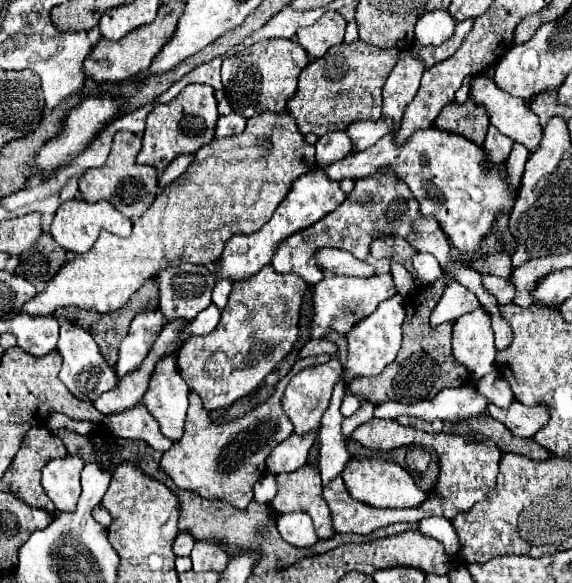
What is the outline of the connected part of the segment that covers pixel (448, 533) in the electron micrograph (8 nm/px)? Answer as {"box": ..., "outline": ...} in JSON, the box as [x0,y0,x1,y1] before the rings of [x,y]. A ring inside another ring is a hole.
{"box":[419,517,461,559],"outline":[[[429,517],[425,521],[419,521],[419,531],[441,541],[445,545],[445,553],[449,559],[459,555],[461,547],[459,547],[459,539],[451,521],[445,521],[443,517]]]}

